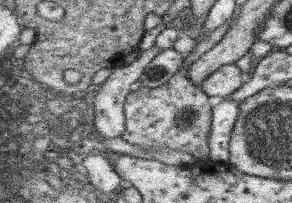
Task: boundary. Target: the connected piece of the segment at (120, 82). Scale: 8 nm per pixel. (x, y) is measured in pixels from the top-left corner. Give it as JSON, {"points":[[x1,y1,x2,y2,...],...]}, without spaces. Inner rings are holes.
{"points":[[156,47,137,53,138,58,129,66,114,68,112,75,100,84,99,95,94,99,94,119,102,137,121,137,126,131,125,104,130,95,128,89,136,83,147,66,159,55]]}

